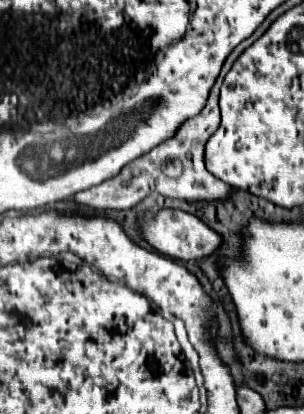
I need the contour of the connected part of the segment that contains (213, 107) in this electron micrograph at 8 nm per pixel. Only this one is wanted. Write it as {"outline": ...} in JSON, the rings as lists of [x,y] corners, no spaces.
{"outline":[[[244,40],[244,44],[240,44],[240,48],[236,48],[236,52],[232,52],[232,56],[228,56],[228,60],[224,62],[224,68],[216,80],[216,84],[212,86],[208,104],[204,106],[204,110],[186,120],[186,124],[176,132],[176,136],[172,136],[172,140],[166,140],[164,144],[156,146],[152,152],[148,152],[146,156],[130,162],[128,166],[122,168],[122,172],[98,186],[92,186],[88,190],[82,190],[74,196],[74,200],[78,204],[90,206],[94,210],[128,210],[132,206],[136,206],[138,202],[142,202],[150,192],[158,192],[166,198],[180,198],[180,200],[194,200],[194,202],[224,202],[232,196],[234,188],[228,186],[226,182],[222,182],[220,178],[212,176],[206,166],[204,166],[204,146],[208,142],[208,138],[218,130],[221,122],[220,108],[218,108],[218,90],[222,86],[222,80],[226,76],[226,72],[232,68],[234,60],[248,48],[248,40]]]}

